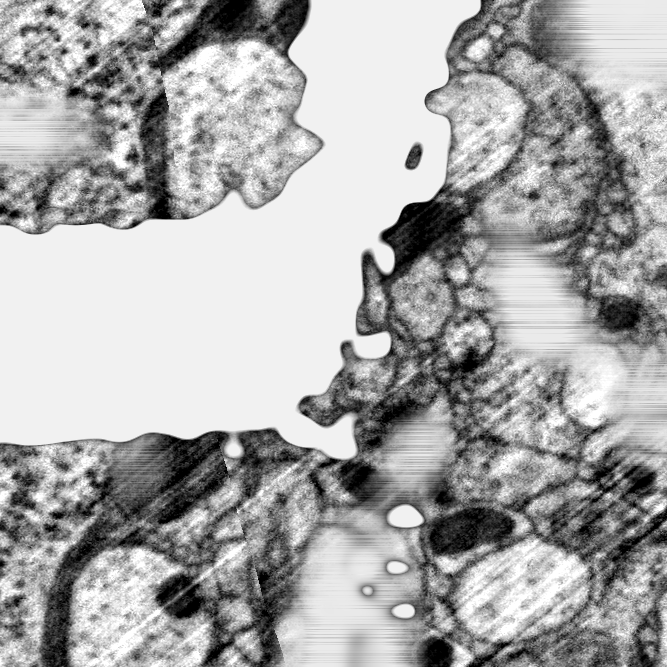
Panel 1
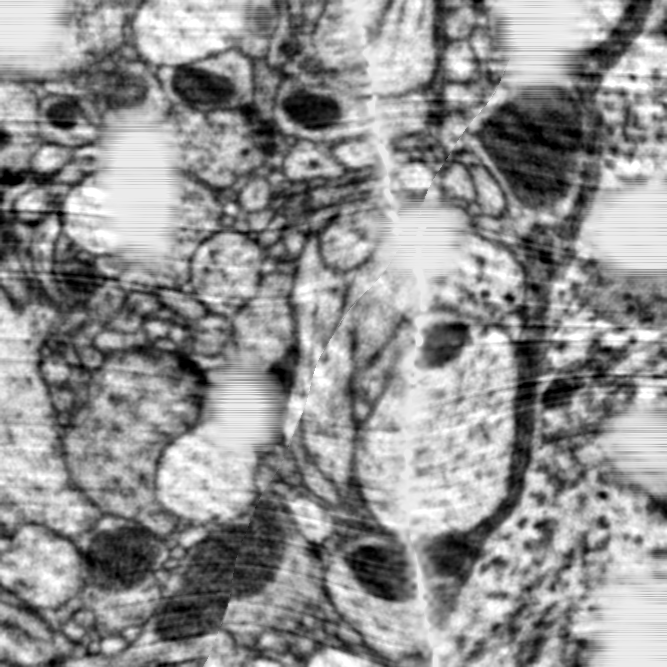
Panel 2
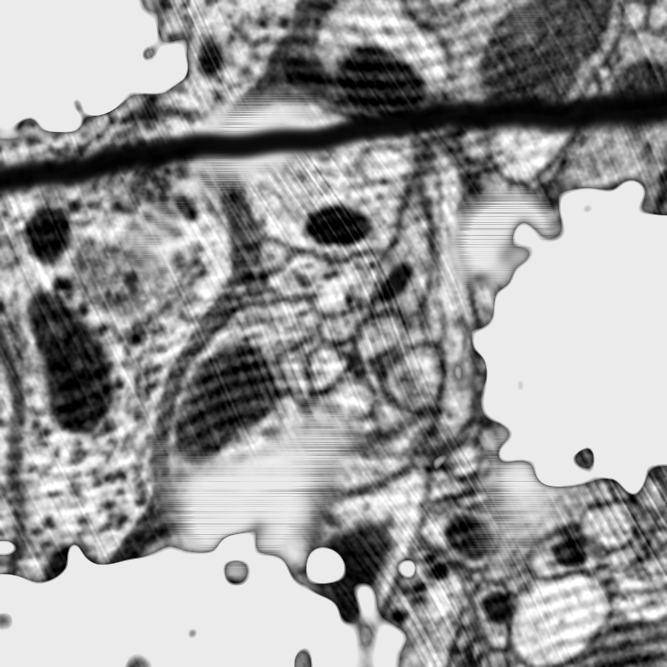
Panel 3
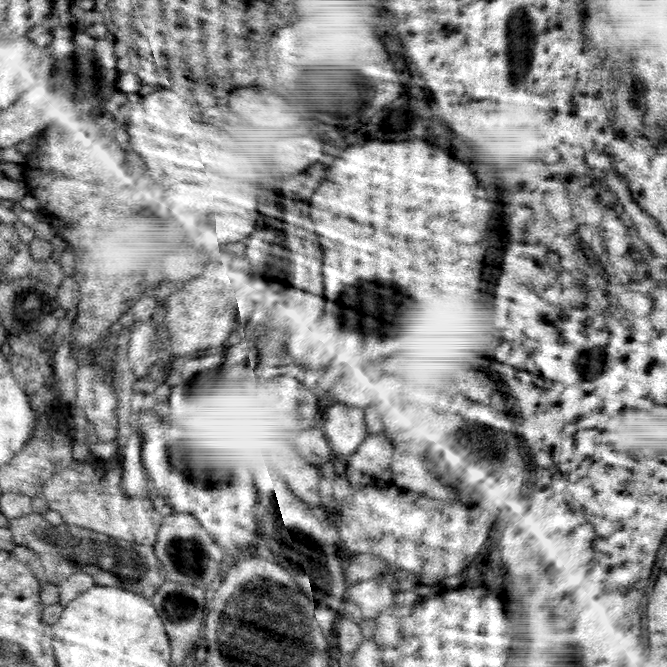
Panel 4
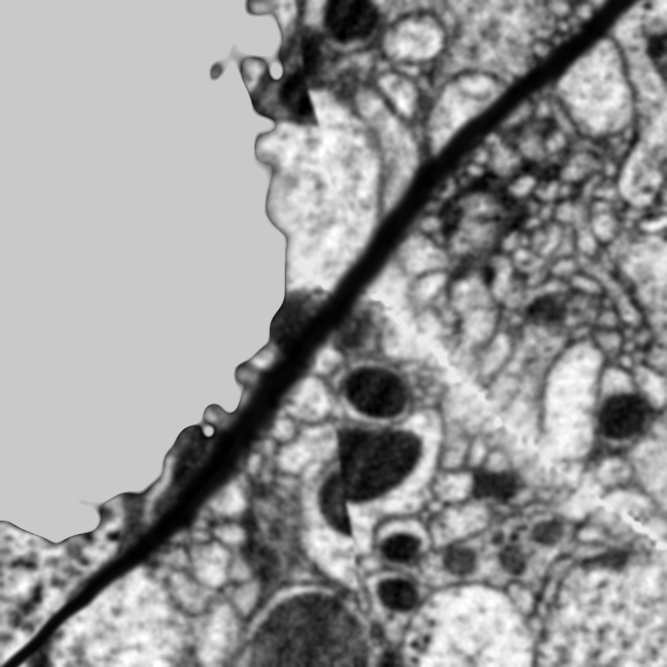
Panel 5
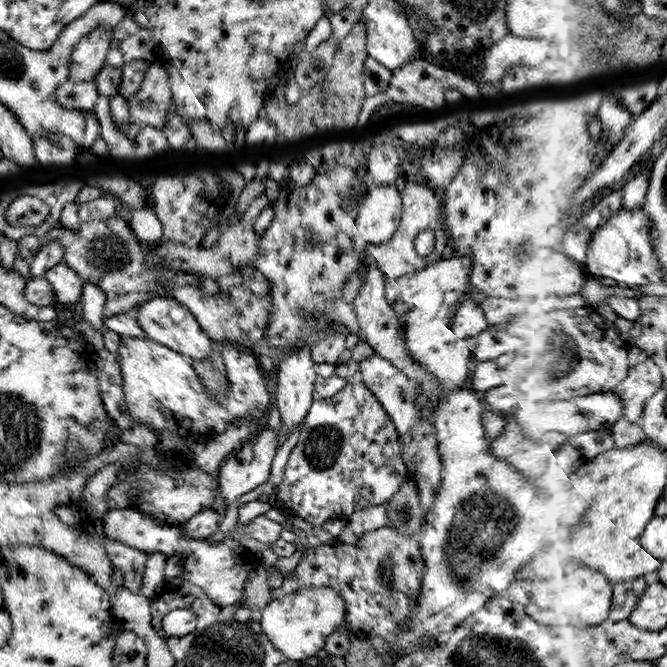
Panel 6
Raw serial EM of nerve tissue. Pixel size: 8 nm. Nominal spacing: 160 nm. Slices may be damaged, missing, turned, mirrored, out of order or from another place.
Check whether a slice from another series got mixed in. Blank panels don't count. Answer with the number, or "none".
6

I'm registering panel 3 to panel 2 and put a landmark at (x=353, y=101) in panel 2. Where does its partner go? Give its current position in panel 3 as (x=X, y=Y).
(x=421, y=535)

